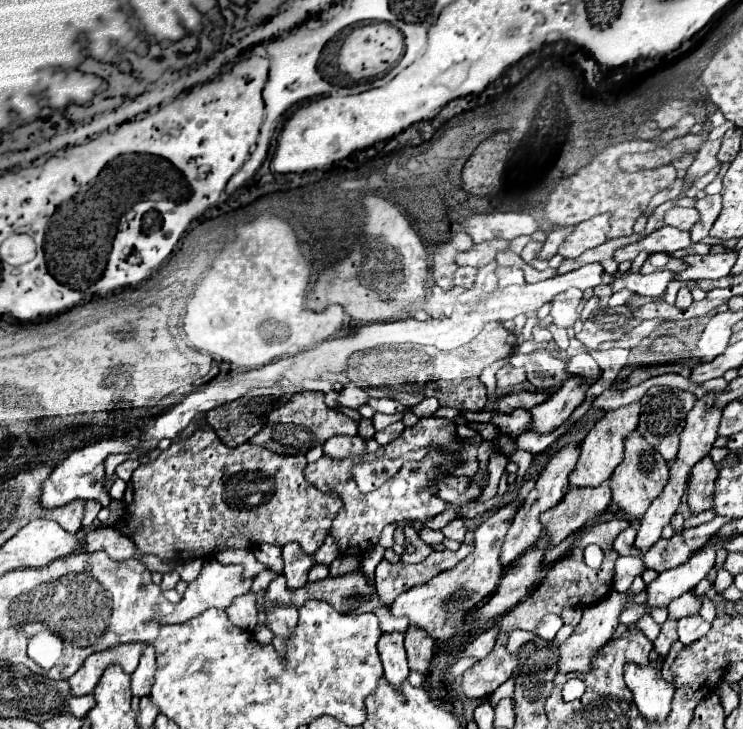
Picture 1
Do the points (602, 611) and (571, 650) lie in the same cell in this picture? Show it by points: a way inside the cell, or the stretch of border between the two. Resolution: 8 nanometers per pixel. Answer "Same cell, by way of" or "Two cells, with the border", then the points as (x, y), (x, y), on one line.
Same cell, by way of (582, 640)

